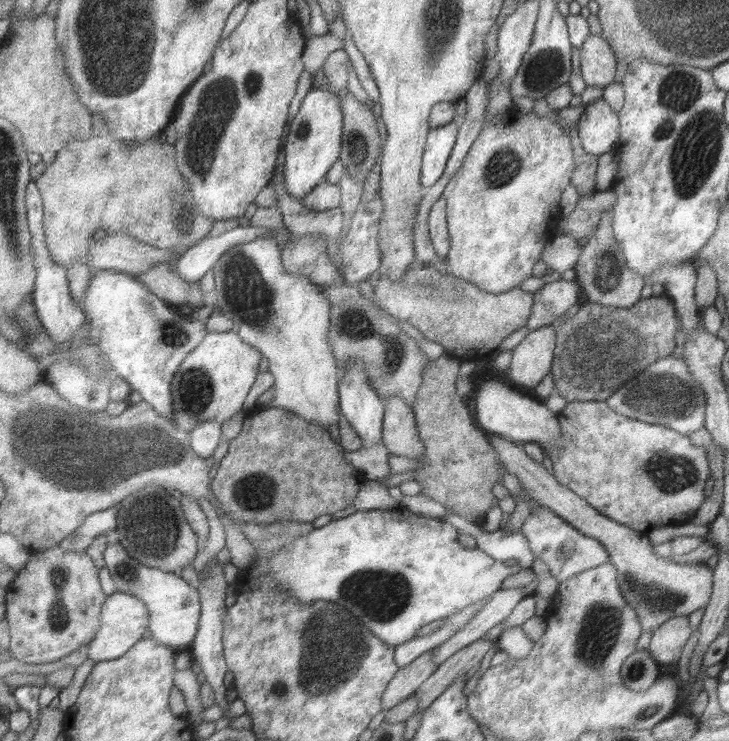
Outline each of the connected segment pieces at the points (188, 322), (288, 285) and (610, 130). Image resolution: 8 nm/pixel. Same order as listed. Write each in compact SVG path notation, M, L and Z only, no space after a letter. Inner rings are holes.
M96 270L92 286L85 297L85 312L90 317L94 335L98 336L100 347L108 354L111 364L119 377L132 383L134 390L142 394L144 400L154 405L164 417L175 421L173 386L182 364L200 347L210 330L202 320L194 322L190 316L180 314L166 299L155 294L137 275L121 273L116 270Z
M262 236L254 242L246 242L228 250L213 269L214 280L218 280L218 292L214 292L213 296L220 298L220 308L224 314L240 324L236 329L245 342L258 347L265 358L271 361L270 371L276 376L278 390L271 406L297 412L312 424L318 422L325 427L340 425L343 414L340 390L342 377L337 354L331 347L333 302L326 286L316 284L309 276L288 272L282 249L277 239Z
M601 98L585 106L578 120L578 132L582 148L595 158L615 150L620 142L618 113Z

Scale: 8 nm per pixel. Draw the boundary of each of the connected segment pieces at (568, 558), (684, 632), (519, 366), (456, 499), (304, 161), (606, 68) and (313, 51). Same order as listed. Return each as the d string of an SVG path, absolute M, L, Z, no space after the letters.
M540 507L537 512L532 511L526 517L520 530L524 532L533 555L538 556L544 564L548 565L552 576L559 581L558 584L584 570L608 561L608 552L600 541L582 534L546 507Z
M689 616L674 617L653 632L647 650L659 664L676 664L691 633Z
M552 326L530 331L512 350L512 362L506 370L508 378L519 386L538 386L551 372L556 347L557 334Z
M450 352L439 354L427 371L426 381L413 406L428 451L424 457L418 458L420 466L412 472L412 478L424 485L422 494L444 503L450 512L479 524L496 502L492 484L498 480L498 459L497 450L486 438L488 434L474 424L468 406L456 392L454 384L462 361Z
M308 83L290 132L285 146L287 186L288 190L300 199L326 181L328 172L342 156L345 145L345 110L339 94L324 85L315 87Z
M590 34L582 42L580 70L582 79L588 86L607 87L614 82L618 59L612 51L612 45L601 36Z
M334 34L312 36L310 46L306 46L306 72L311 78L320 68L325 68L326 61L333 52L346 48L346 41Z

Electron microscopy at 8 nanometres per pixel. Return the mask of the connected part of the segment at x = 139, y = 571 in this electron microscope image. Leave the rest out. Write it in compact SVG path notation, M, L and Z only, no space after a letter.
M122 544L108 546L106 560L119 590L128 594L138 594L138 598L142 598L150 606L150 612L153 614L152 637L162 644L174 646L179 652L186 651L188 648L192 650L202 626L200 588L194 587L180 573L170 573L144 564L138 558L134 558Z

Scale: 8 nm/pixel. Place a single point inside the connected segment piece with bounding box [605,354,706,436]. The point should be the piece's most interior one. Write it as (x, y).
(665, 394)

